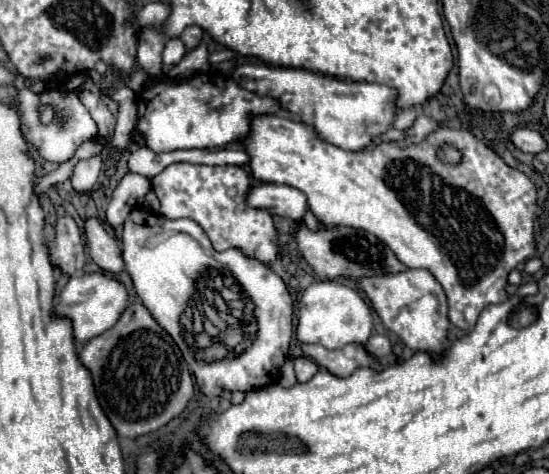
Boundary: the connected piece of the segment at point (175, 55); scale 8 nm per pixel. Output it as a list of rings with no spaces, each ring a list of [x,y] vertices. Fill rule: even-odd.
[[[169,38],[165,44],[165,50],[163,50],[163,64],[173,66],[183,58],[183,54],[185,54],[183,42],[179,38]]]

